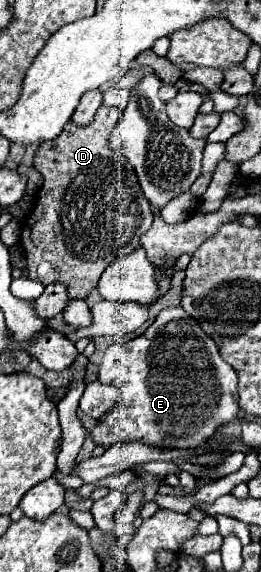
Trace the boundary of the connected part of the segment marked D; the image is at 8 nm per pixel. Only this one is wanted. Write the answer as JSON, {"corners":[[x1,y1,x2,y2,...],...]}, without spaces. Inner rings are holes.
{"corners":[[102,104,92,124,76,126,68,120,60,136,42,142,34,156,34,168,44,176,44,184,32,214,21,229,20,243,28,262,28,278,40,280,42,284,60,280,68,286,70,298,86,298,98,284,104,268,116,258,140,248,140,236,152,226,152,208,140,190,136,172,108,146,108,138,120,118,120,110]]}

